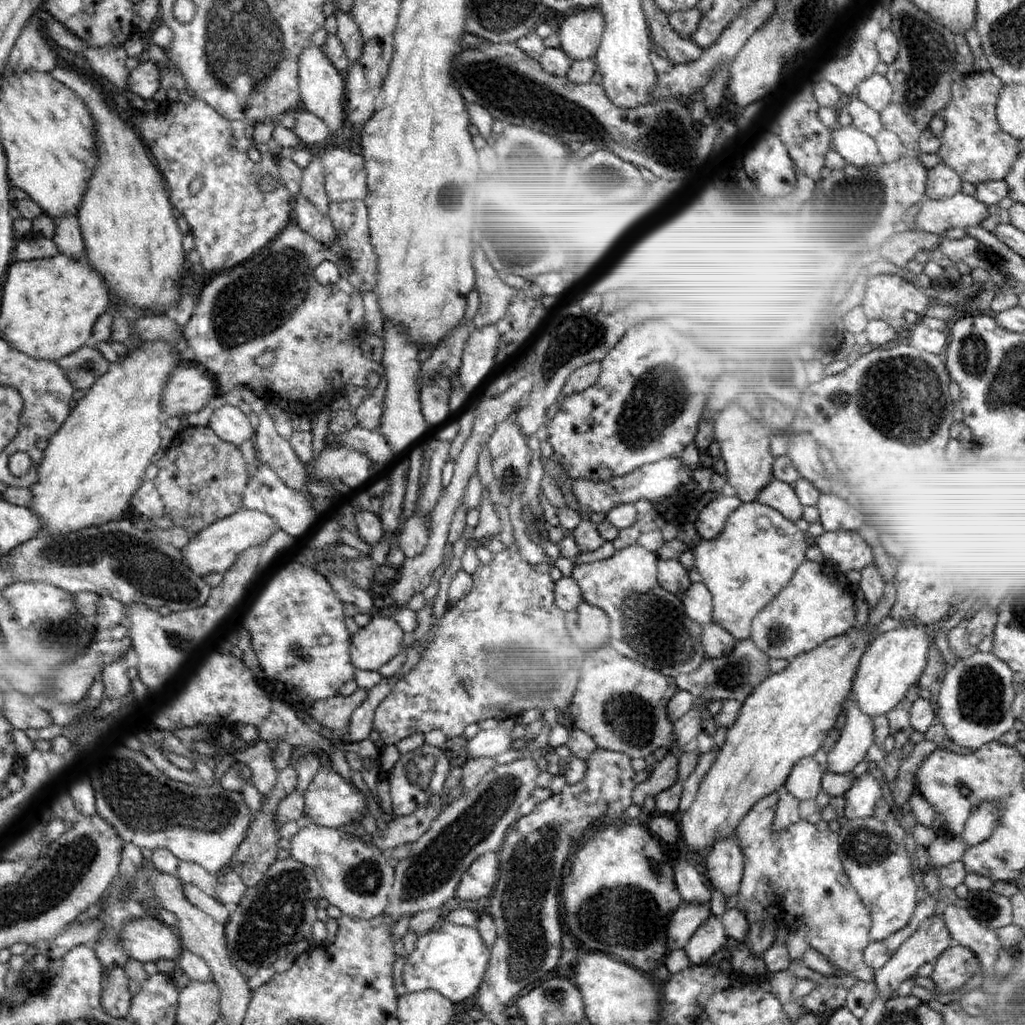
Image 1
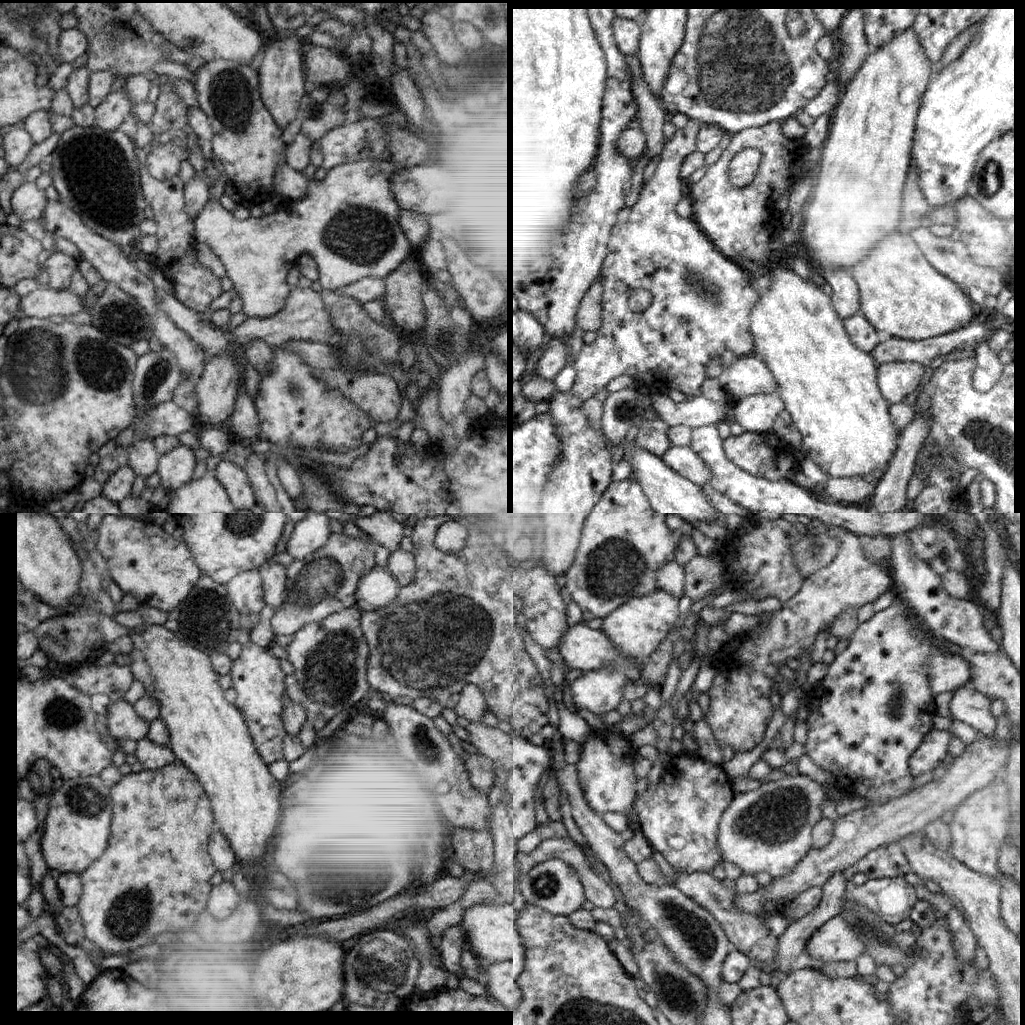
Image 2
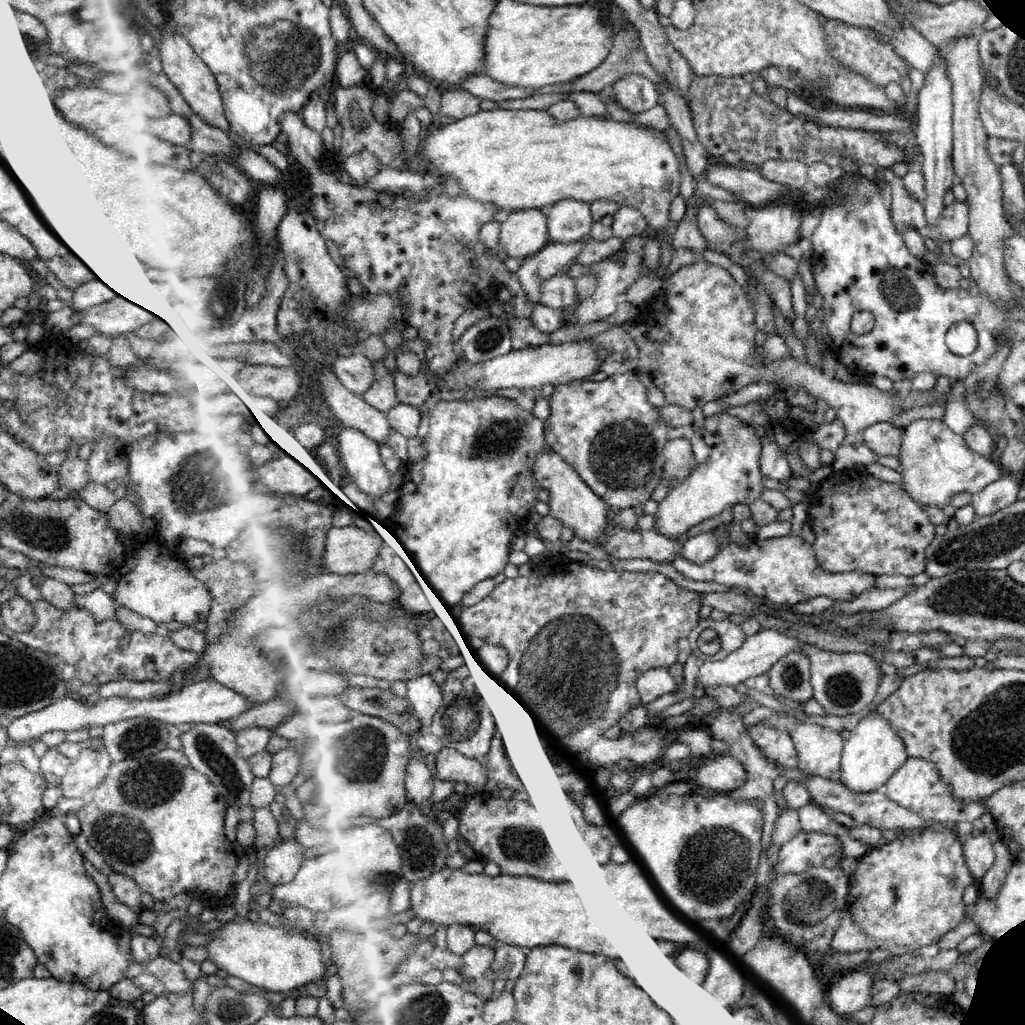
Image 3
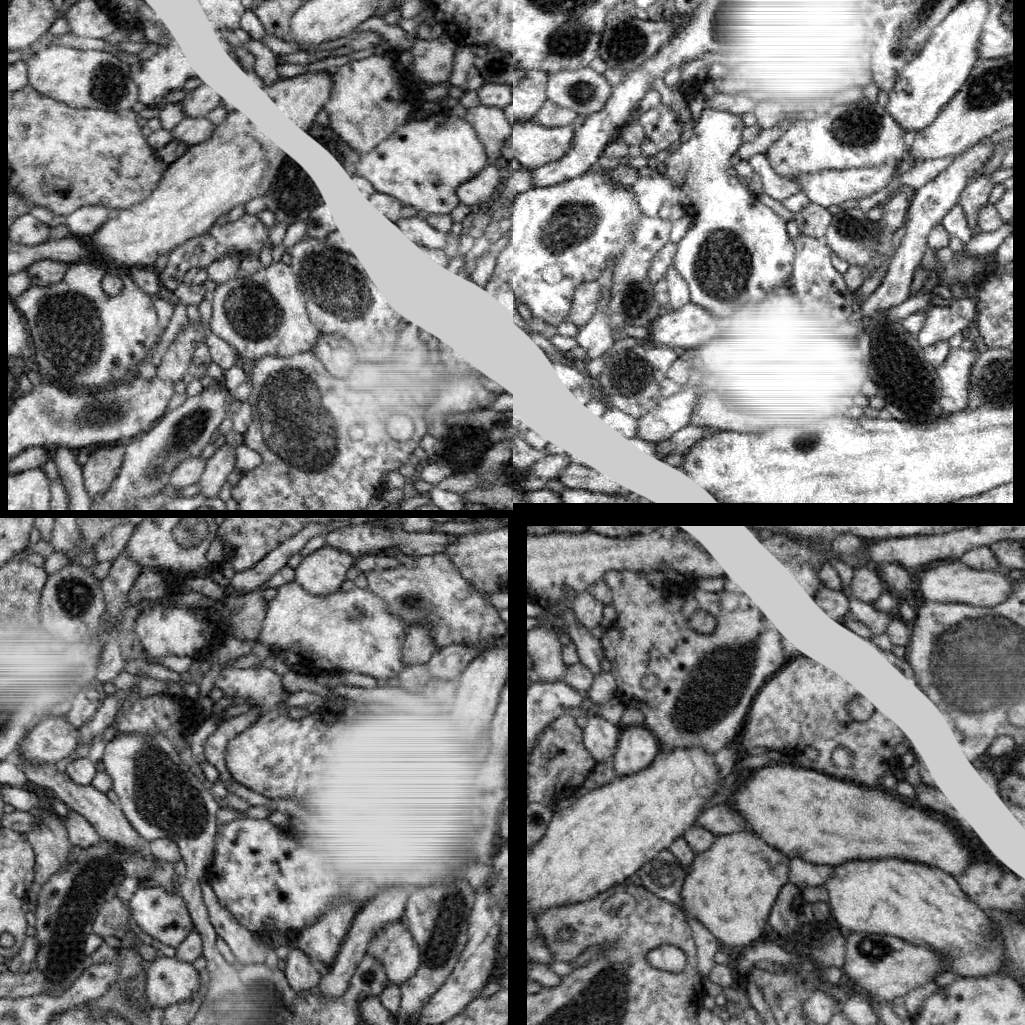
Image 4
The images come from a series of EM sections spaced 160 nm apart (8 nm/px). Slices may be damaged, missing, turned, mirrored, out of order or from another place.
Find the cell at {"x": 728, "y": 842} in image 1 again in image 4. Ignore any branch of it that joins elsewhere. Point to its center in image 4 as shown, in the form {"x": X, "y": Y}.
{"x": 85, "y": 221}

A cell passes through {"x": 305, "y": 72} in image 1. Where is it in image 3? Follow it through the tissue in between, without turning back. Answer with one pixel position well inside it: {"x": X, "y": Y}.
{"x": 194, "y": 80}

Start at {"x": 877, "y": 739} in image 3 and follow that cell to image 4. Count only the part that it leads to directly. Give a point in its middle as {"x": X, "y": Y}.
{"x": 18, "y": 504}

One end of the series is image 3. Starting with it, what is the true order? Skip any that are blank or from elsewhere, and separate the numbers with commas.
3, 2, 4, 1

